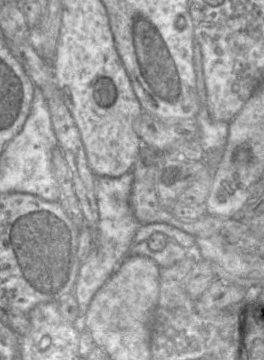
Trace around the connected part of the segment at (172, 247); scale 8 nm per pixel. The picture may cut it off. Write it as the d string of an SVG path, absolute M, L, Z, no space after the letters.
M132 171L119 178L94 177L94 191L98 206L98 226L92 240L92 248L87 259L81 264L73 290L76 297L79 316L73 324L81 333L85 330L84 315L95 293L103 286L107 279L118 269L127 256L144 256L153 260L159 268L166 268L187 257L187 250L174 241L167 239L161 251L151 251L147 242L134 243L134 235L140 226L129 205L129 198L133 183Z

